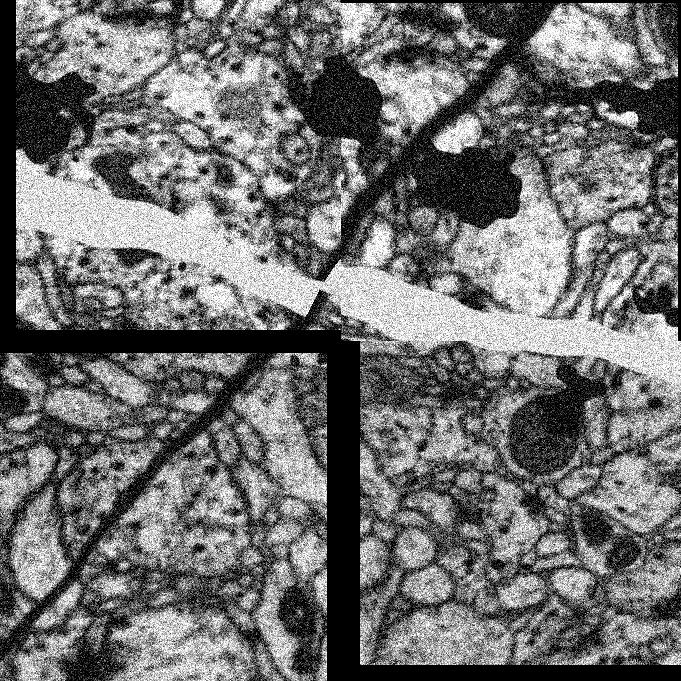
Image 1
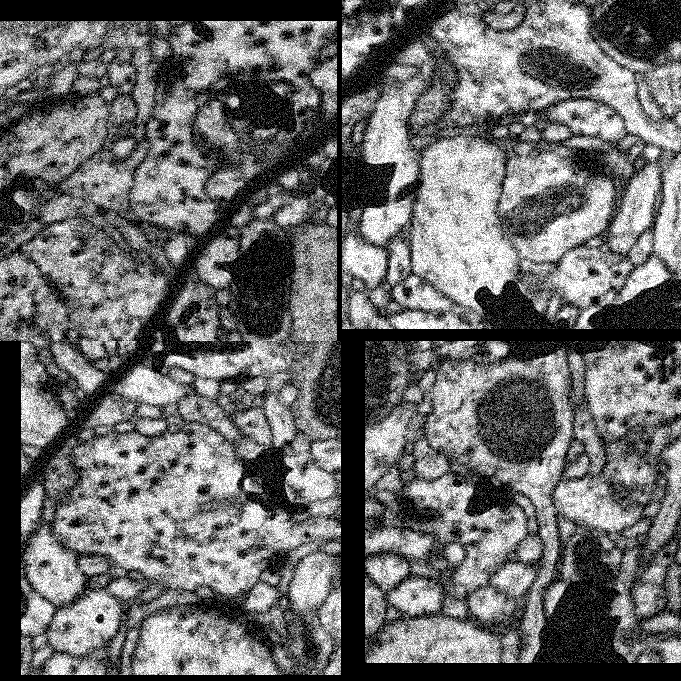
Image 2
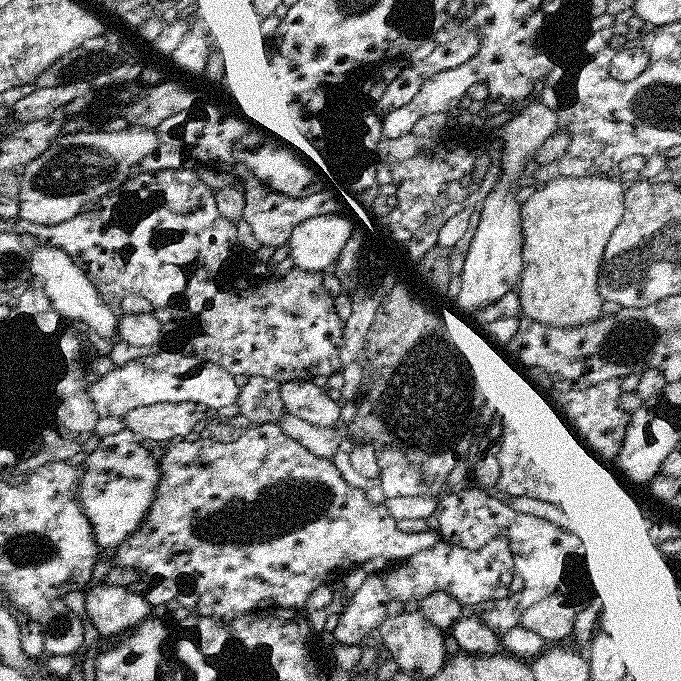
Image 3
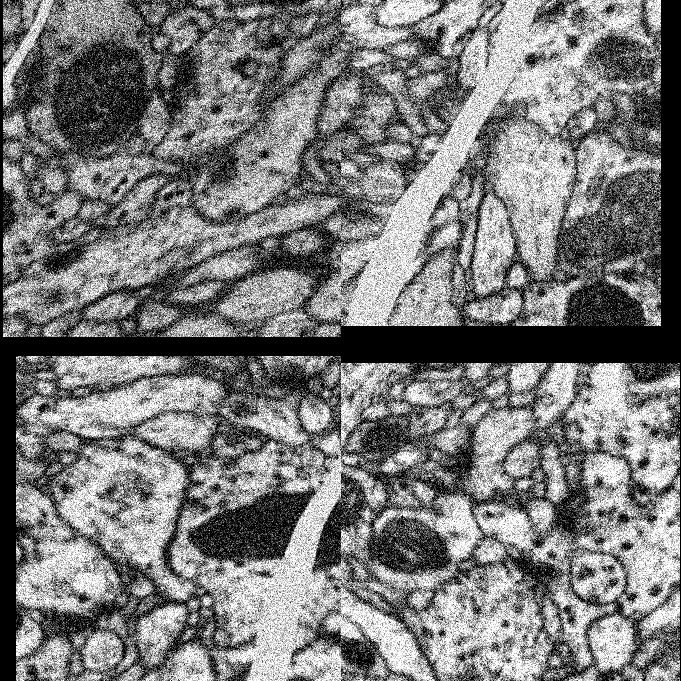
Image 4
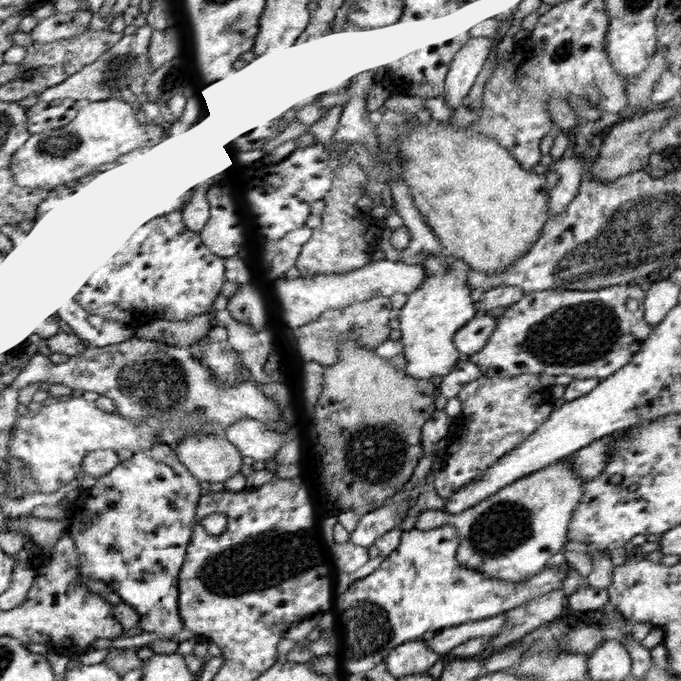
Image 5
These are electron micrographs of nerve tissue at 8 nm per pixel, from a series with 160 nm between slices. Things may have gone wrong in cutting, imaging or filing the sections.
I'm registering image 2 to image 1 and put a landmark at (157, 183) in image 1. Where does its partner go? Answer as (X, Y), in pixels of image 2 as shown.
(89, 278)

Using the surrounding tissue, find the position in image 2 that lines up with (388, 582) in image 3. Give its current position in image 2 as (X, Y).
(325, 574)

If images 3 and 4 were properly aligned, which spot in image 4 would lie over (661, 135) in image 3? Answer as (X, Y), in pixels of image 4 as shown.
(612, 87)

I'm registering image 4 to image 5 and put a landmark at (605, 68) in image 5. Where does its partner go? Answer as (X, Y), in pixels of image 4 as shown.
(631, 46)

